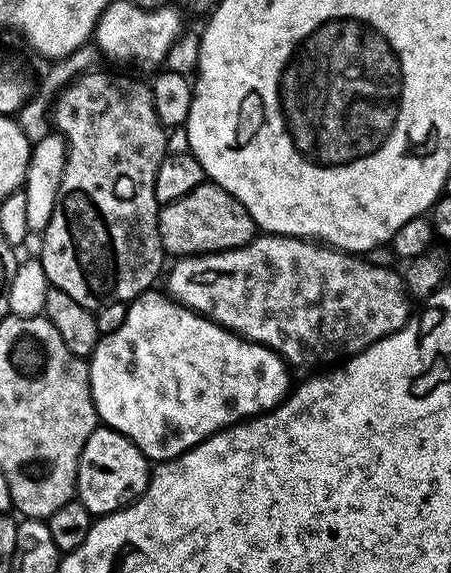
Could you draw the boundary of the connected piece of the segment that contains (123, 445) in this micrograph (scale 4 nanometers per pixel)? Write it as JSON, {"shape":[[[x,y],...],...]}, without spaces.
{"shape":[[[96,427],[81,451],[77,467],[75,487],[78,501],[85,503],[92,515],[116,513],[145,492],[148,480],[148,457],[130,439],[115,429]]]}

